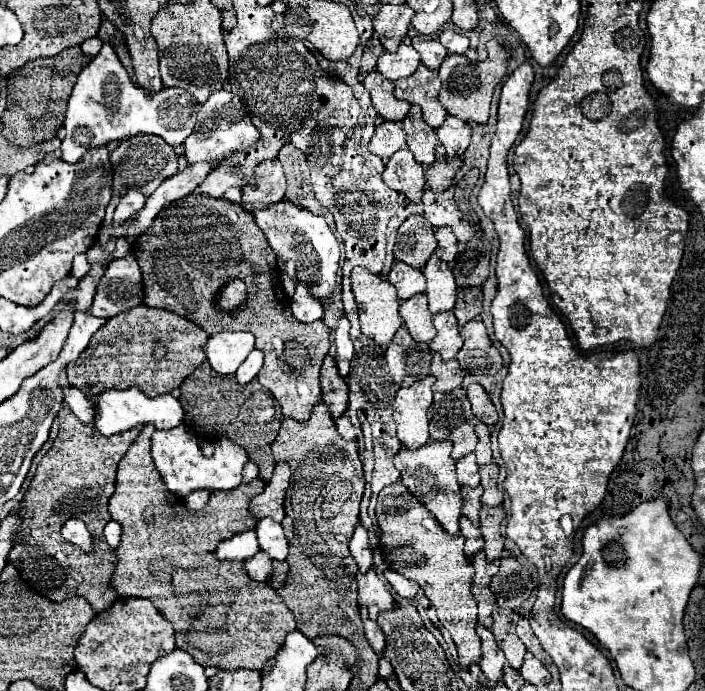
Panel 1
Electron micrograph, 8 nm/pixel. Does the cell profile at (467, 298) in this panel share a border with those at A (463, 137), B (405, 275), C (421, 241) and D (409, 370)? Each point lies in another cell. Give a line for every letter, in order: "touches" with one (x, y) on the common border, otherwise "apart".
A: apart
B: apart
C: apart
D: apart

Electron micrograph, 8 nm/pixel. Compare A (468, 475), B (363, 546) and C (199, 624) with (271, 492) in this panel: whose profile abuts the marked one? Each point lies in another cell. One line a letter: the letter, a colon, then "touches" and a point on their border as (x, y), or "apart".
A: apart
B: apart
C: touches (250, 500)

